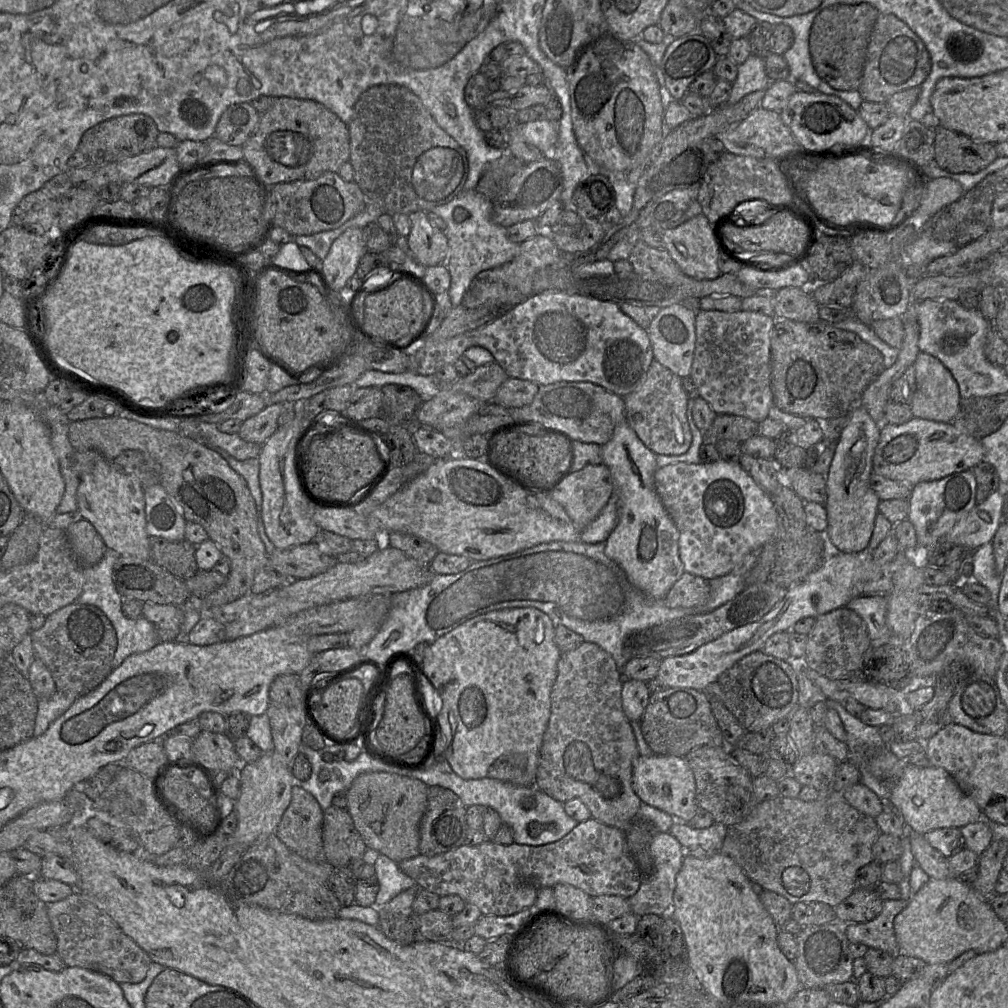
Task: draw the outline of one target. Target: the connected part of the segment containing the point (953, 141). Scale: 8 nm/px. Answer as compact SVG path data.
M939 124L934 131L934 161L948 172L977 173L998 157L992 143L973 140Z

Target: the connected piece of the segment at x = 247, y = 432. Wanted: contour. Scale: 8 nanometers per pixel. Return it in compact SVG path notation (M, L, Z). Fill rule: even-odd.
M283 404L266 406L258 414L242 421L238 435L247 442L264 444L278 428L278 417Z

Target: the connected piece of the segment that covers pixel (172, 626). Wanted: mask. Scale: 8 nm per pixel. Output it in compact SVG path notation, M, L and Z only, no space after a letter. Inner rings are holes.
M146 602L143 604L142 617L153 624L161 643L173 642L184 621L182 607L172 604Z

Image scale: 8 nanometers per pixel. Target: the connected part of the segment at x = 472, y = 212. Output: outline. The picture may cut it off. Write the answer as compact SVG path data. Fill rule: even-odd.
M476 189L461 191L449 203L451 202L454 206L459 207L452 208L449 220L444 221L446 224L444 234L448 242L448 253L444 265L449 270L451 276L451 284L447 292L453 307L456 307L461 305L463 296L472 280L483 270L492 269L512 261L518 254L520 243L510 241L506 228L493 221L491 200Z

